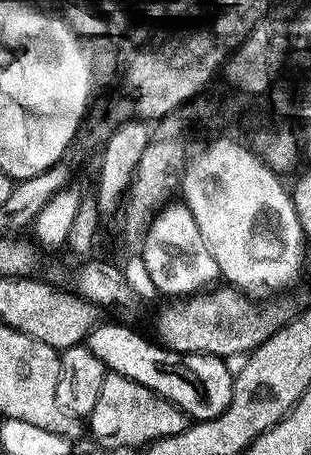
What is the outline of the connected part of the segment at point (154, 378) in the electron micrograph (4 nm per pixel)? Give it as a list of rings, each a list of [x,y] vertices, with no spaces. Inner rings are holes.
[[[101,324],[87,339],[87,344],[99,360],[103,360],[106,371],[123,376],[127,380],[135,380],[143,384],[143,388],[151,388],[160,398],[166,398],[175,404],[194,423],[214,422],[215,419],[231,404],[233,395],[234,371],[229,371],[230,363],[223,358],[205,354],[177,354],[167,350],[156,341],[148,342],[141,334],[128,330],[125,326],[106,326]]]

